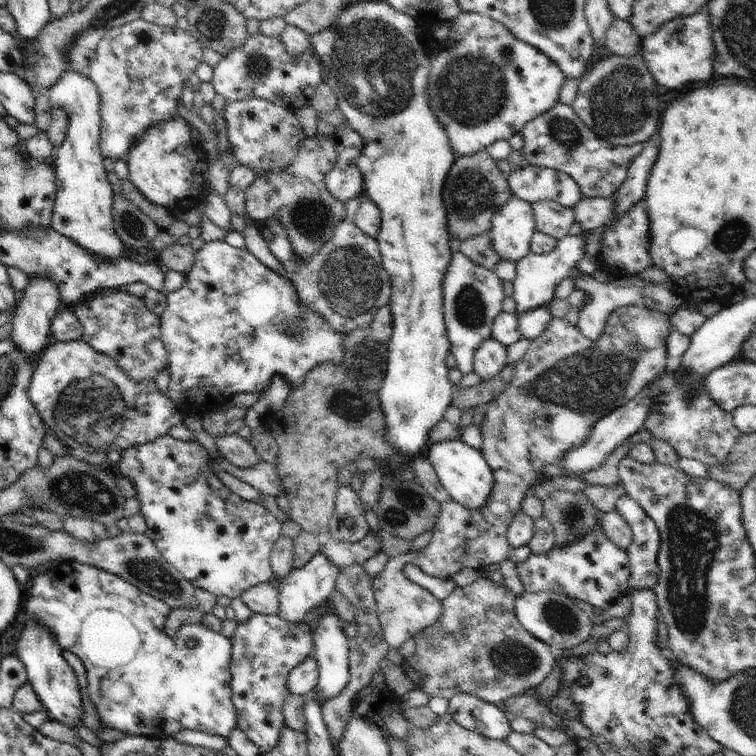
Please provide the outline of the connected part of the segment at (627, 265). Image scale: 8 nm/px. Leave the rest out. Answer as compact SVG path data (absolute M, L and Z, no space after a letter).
M643 199L603 233L601 240L602 260L618 266L624 274L639 276L640 272L652 265L649 255L649 230L650 219Z

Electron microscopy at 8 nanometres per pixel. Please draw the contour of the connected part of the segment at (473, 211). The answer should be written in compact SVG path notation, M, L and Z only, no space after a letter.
M486 148L468 156L460 156L444 184L444 204L448 208L450 234L466 240L488 233L492 217L511 196L506 175L500 171Z

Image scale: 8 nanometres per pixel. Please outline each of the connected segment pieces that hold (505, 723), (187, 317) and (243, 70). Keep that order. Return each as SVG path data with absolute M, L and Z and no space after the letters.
M468 693L455 694L449 700L448 713L454 720L490 739L504 741L511 733L511 716L501 706Z
M224 239L207 242L201 249L196 251L194 264L185 274L184 286L176 292L167 294L167 307L159 316L159 319L160 340L168 351L167 369L171 376L168 390L165 394L178 405L179 411L185 416L194 414L194 416L204 417L210 413L219 412L223 409L224 403L230 401L233 396L240 394L240 392L260 392L272 387L270 382L275 376L284 378L289 382L290 390L296 390L304 384L308 374L321 364L334 363L335 365L340 365L343 363L346 352L344 338L346 338L347 334L337 331L318 311L305 305L299 297L296 285L288 277L262 264L248 249L232 247Z
M258 33L254 36L249 35L247 41L240 48L235 48L222 57L218 65L213 68L211 83L216 93L224 96L227 103L248 97L258 97L294 109L309 104L314 91L323 81L323 67L321 60L314 52L304 51L301 55L293 56L286 48L281 36L269 37L264 33Z

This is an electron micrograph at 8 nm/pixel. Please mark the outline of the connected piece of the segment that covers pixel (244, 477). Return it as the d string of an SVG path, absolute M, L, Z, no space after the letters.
M218 452L215 461L222 469L237 479L251 484L261 494L270 494L278 497L283 494L281 487L281 476L278 474L277 466L260 460L254 468L238 468Z

